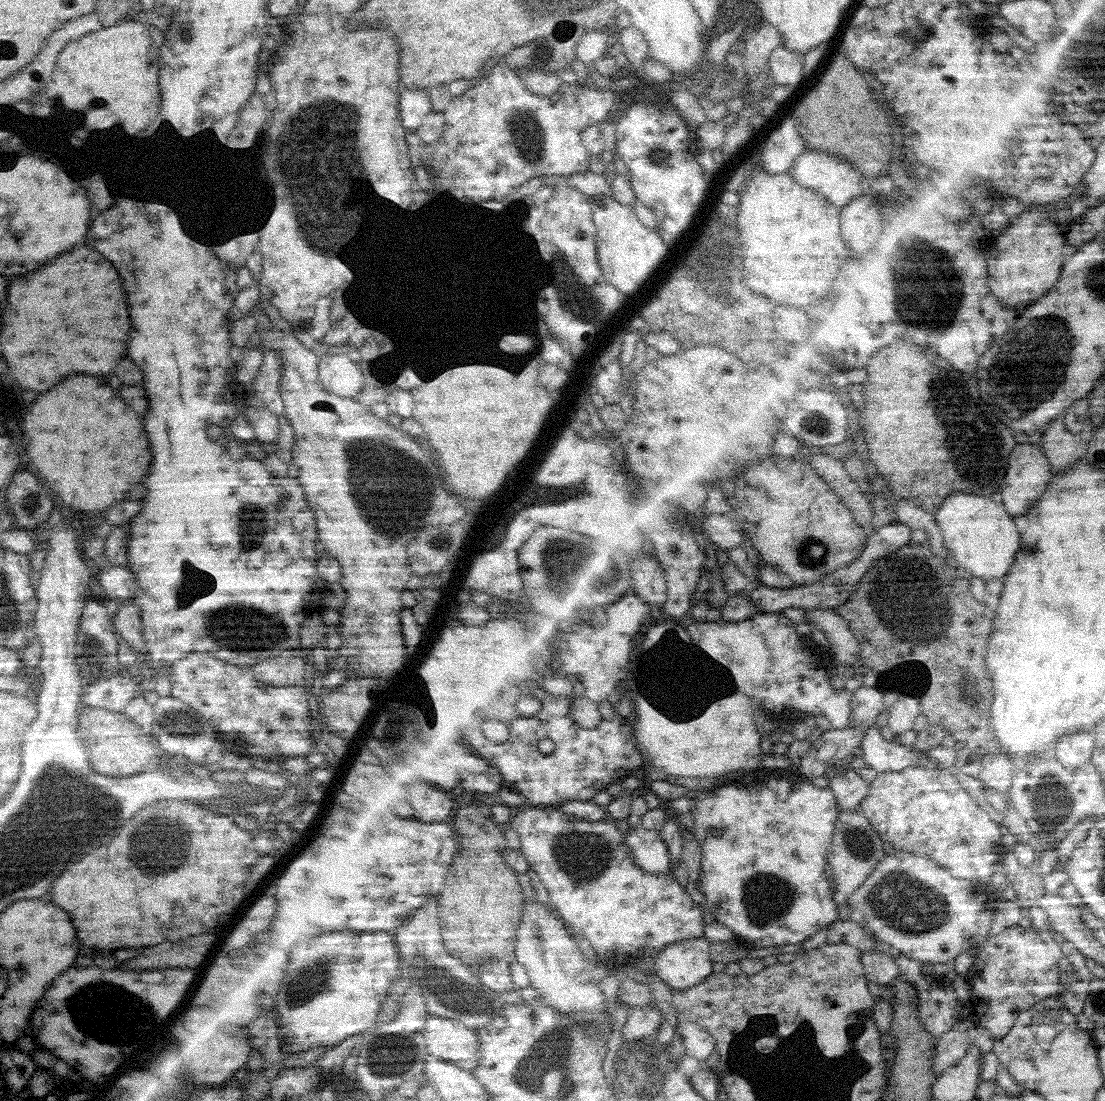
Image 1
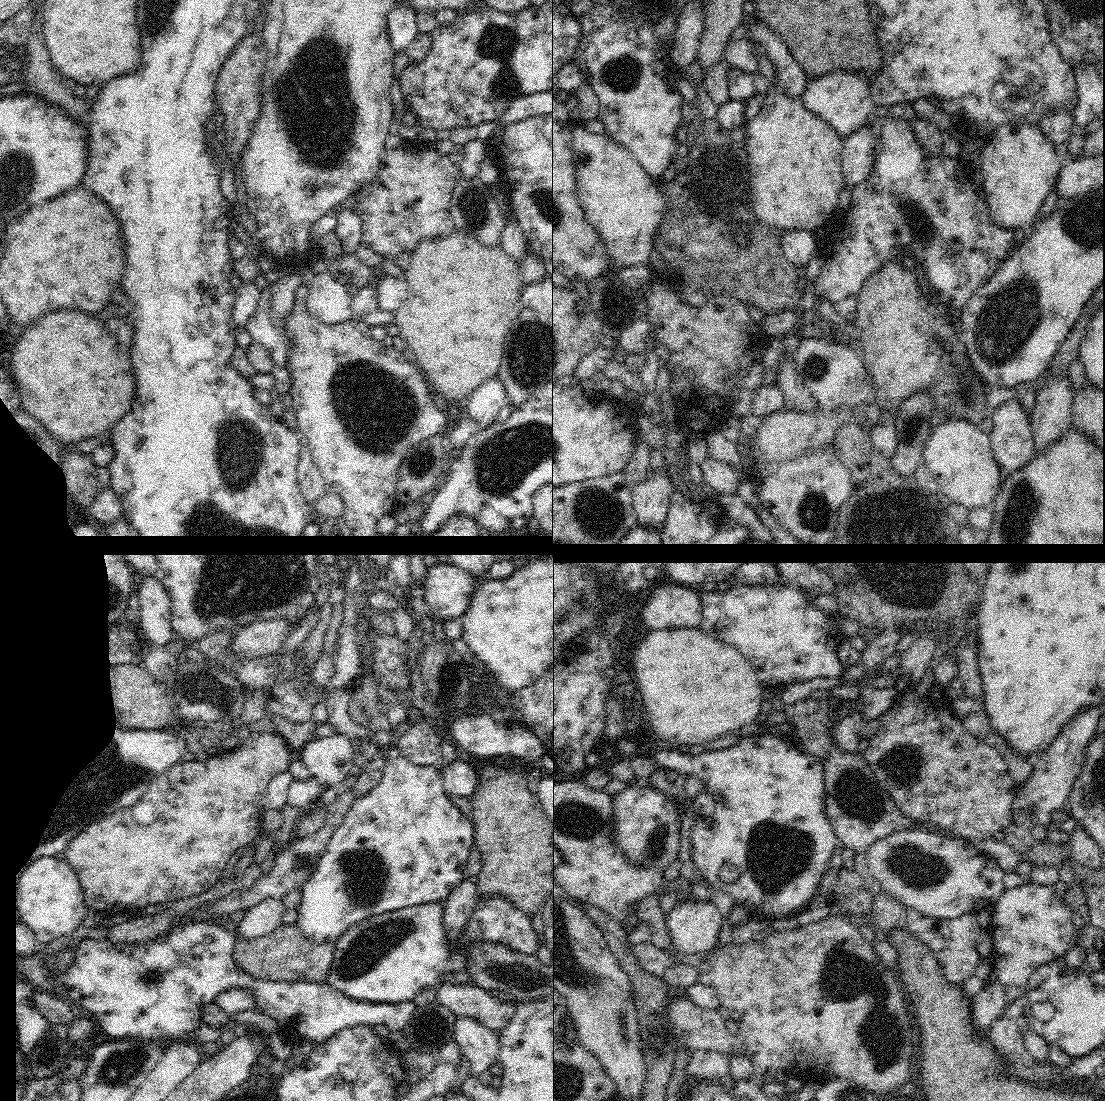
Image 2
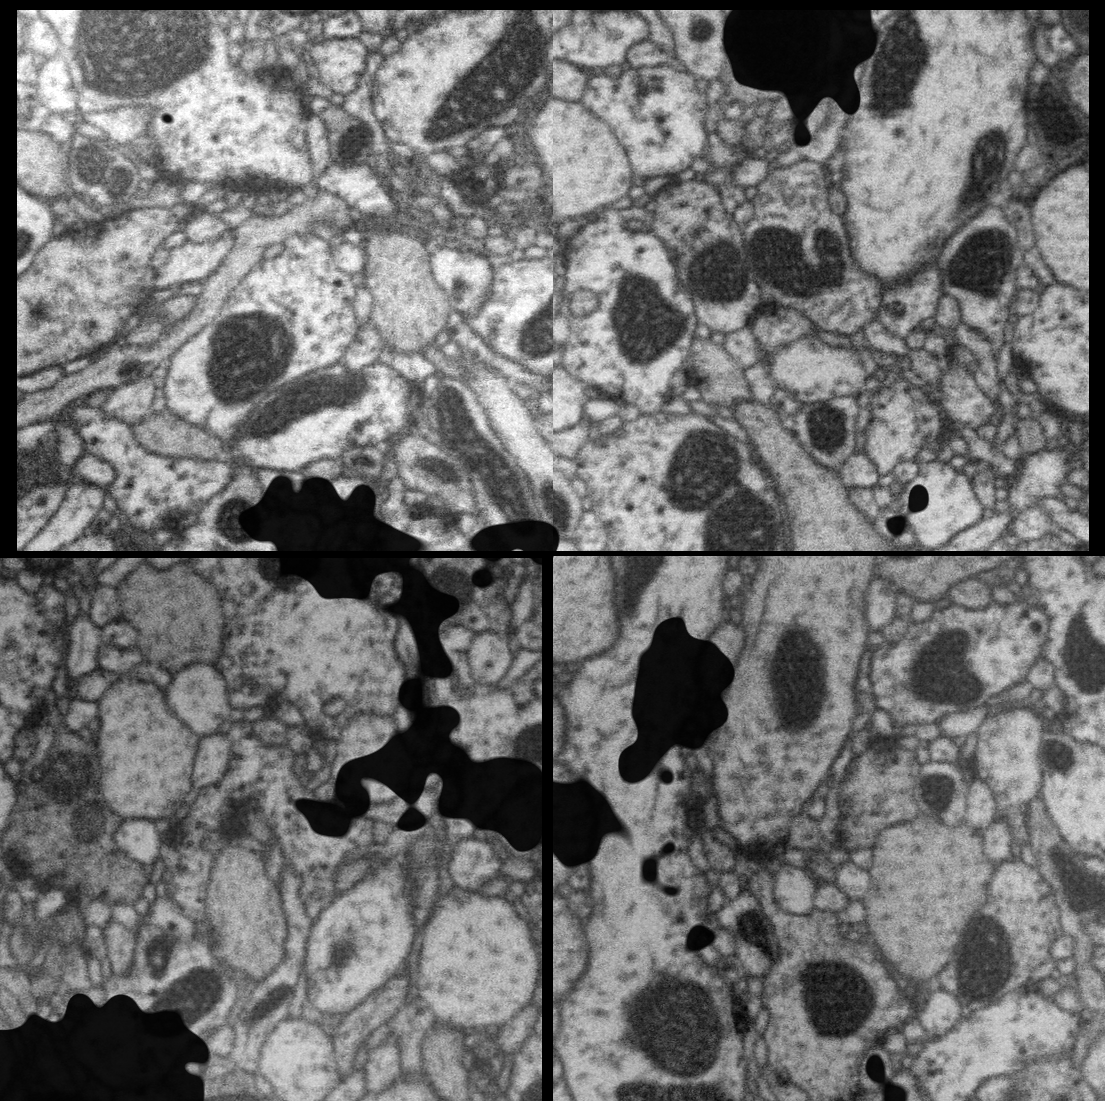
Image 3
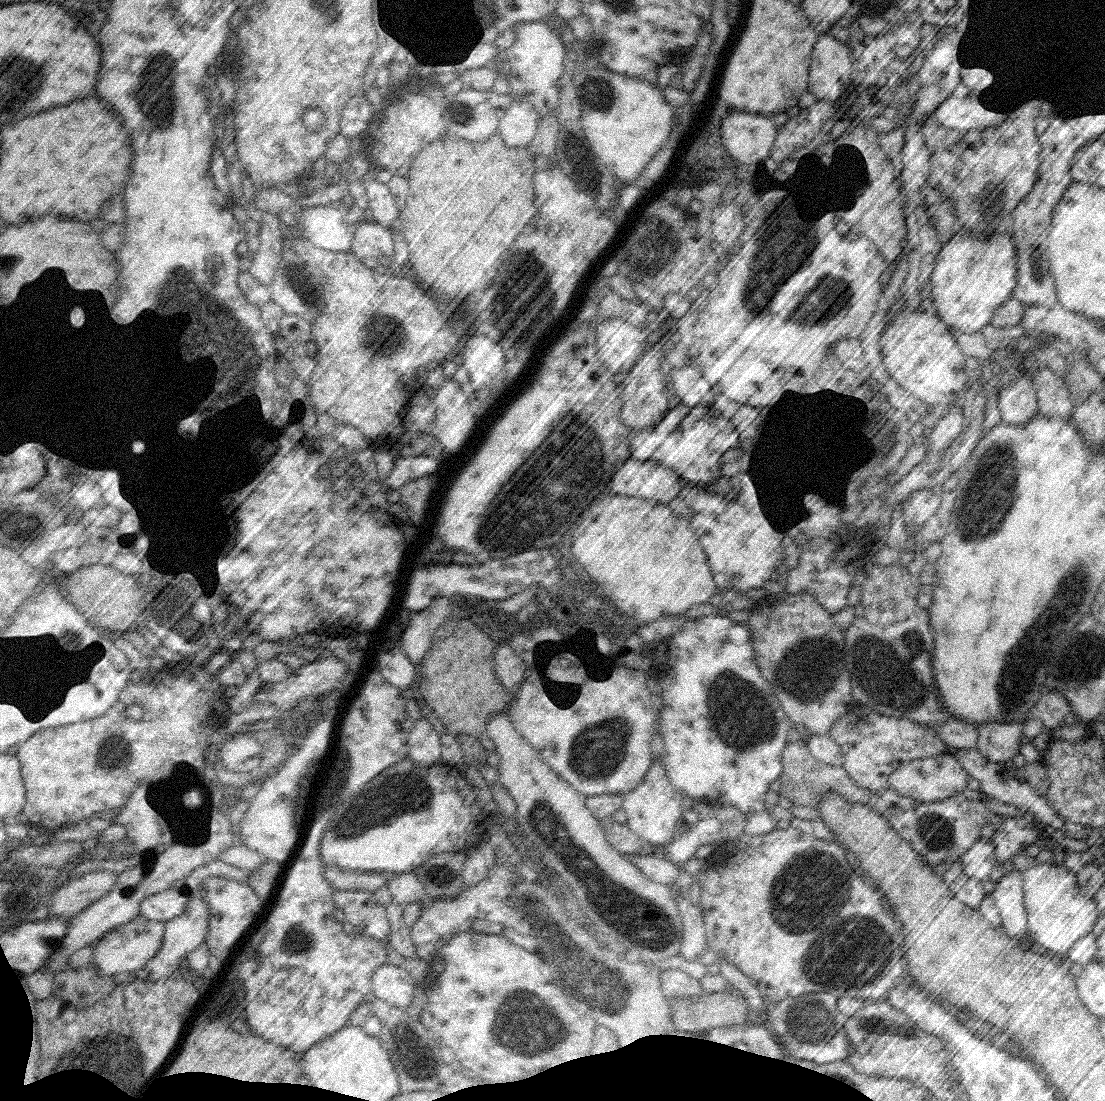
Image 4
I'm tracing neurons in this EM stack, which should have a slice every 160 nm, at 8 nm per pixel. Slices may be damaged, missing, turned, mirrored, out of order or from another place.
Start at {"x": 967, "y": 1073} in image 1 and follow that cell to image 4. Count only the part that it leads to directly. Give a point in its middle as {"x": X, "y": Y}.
{"x": 978, "y": 863}

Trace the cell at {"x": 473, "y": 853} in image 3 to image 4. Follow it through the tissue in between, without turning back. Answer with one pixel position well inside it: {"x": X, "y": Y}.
{"x": 1095, "y": 164}

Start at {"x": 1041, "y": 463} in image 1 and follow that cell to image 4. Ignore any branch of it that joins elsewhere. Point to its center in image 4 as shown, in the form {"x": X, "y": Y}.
{"x": 947, "y": 429}

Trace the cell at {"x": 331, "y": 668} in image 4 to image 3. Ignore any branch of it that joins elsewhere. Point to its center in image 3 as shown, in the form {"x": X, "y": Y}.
{"x": 192, "y": 263}

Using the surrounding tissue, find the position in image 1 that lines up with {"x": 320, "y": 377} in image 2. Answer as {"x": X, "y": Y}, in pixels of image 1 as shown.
{"x": 334, "y": 451}

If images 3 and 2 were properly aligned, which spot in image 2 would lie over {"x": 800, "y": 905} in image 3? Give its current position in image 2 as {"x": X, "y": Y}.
{"x": 338, "y": 315}

